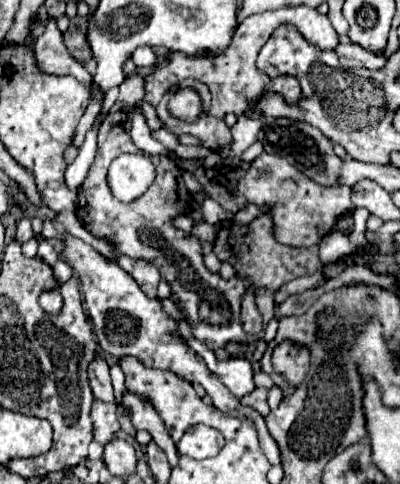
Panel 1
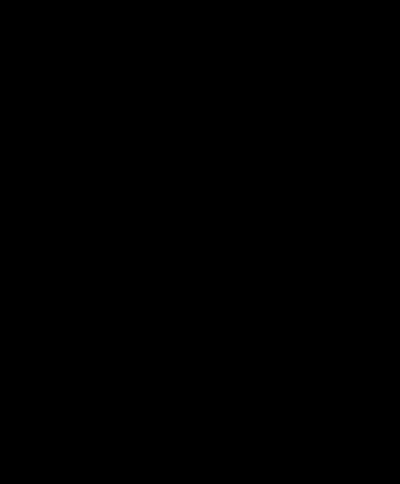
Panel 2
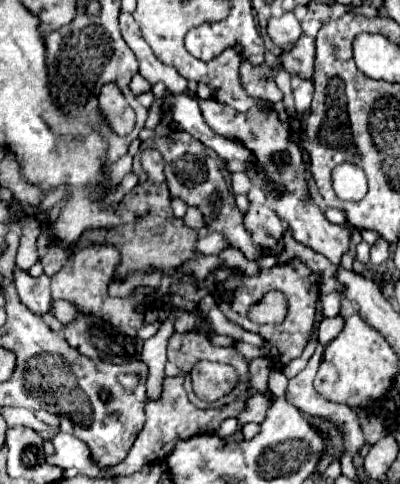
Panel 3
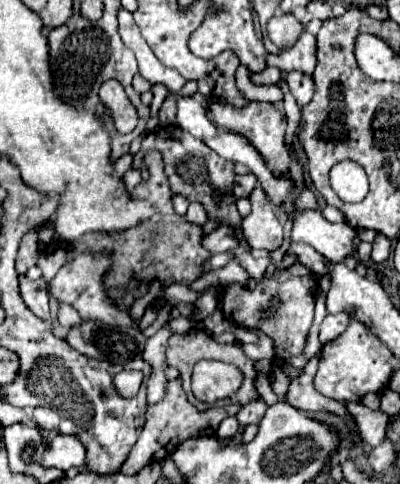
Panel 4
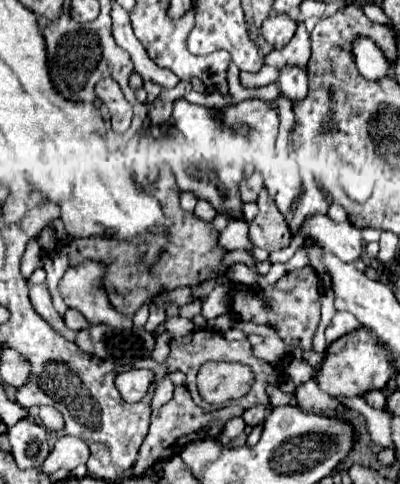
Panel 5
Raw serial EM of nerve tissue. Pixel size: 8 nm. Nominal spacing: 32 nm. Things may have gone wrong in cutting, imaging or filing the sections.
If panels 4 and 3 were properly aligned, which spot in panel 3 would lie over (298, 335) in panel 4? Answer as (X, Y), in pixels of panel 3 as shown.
(298, 335)

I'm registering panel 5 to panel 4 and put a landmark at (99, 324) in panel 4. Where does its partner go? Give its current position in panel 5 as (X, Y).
(105, 324)

